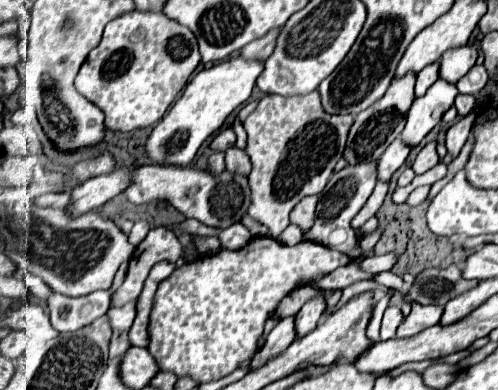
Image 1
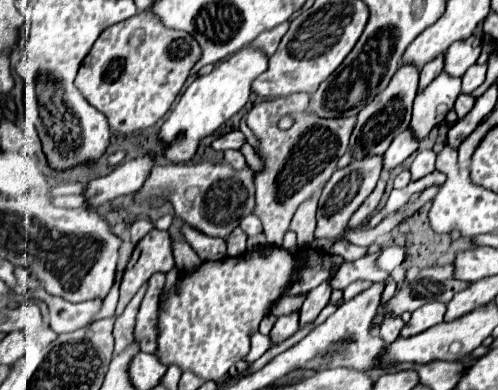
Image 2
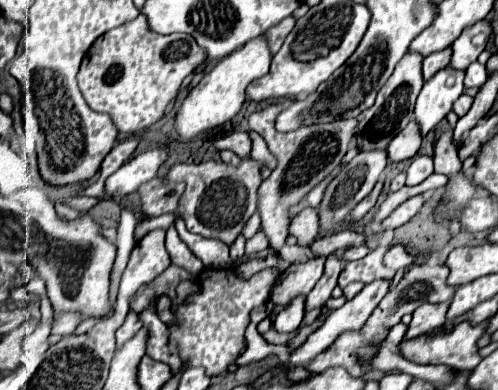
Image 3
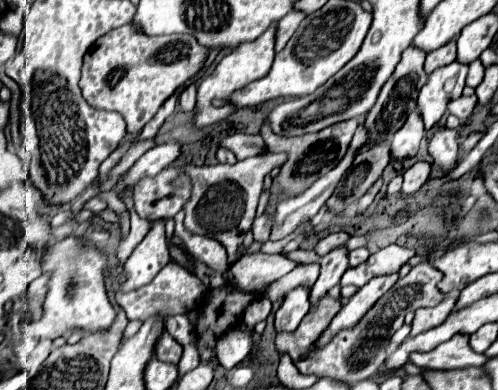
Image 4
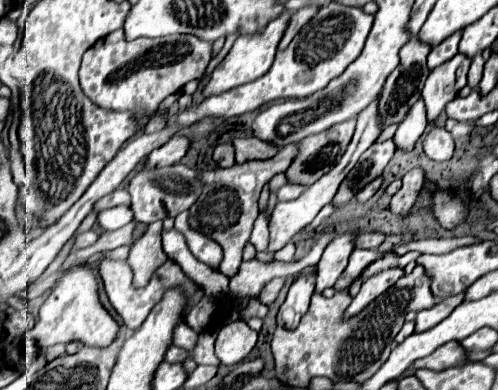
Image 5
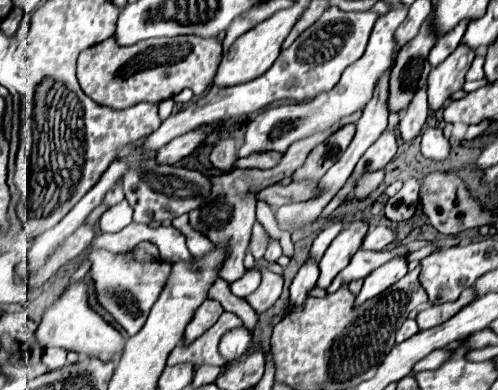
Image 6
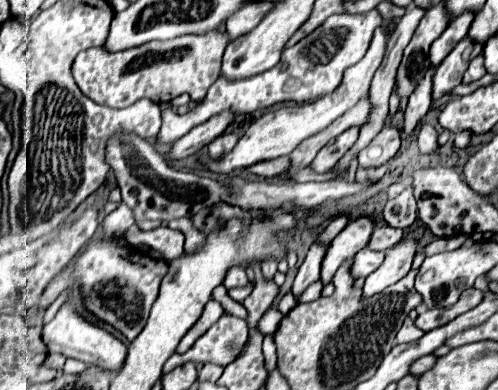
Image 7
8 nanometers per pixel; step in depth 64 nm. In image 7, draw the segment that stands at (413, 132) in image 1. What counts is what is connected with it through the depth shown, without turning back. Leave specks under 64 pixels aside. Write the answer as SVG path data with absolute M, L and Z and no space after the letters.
M464 38L456 44L456 48L444 58L440 66L434 70L432 84L432 100L440 100L444 94L452 92L458 84L462 84L462 76L470 64L470 60L482 52L482 46Z

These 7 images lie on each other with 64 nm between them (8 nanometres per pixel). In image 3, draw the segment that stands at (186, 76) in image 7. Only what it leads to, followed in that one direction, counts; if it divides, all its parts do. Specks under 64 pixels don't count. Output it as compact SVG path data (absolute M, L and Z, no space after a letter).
M138 14L138 18L108 30L92 44L82 60L78 86L96 112L110 114L120 132L134 134L162 118L166 106L178 96L184 78L204 60L204 50L192 36L158 34L148 26L148 18Z

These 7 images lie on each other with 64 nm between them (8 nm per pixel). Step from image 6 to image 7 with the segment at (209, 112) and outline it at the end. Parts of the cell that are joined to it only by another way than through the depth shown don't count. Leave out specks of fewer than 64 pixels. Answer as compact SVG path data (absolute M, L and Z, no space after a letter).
M370 10L366 14L346 14L344 12L344 14L328 16L328 20L324 20L312 34L304 36L292 48L286 48L282 52L278 66L274 66L272 70L262 72L260 76L252 76L248 80L236 80L236 82L218 78L210 86L208 96L202 102L194 104L194 108L188 110L186 114L166 110L162 114L162 128L156 136L156 142L170 144L170 142L178 140L178 136L184 136L186 132L190 132L194 126L198 126L222 112L248 114L248 112L264 110L276 102L288 102L288 100L308 102L308 100L316 100L324 94L334 92L334 88L342 80L344 70L348 66L356 64L366 54L370 40L372 40L372 32L380 24L384 24L384 20L378 10Z

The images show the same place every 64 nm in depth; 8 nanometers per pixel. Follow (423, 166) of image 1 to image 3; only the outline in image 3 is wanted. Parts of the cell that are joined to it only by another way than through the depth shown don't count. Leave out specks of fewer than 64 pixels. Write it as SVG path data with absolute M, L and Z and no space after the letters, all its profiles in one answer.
M418 154L418 156L414 156L414 160L412 160L412 164L410 164L408 172L406 172L406 176L408 176L406 184L408 184L408 186L420 184L420 182L422 182L422 180L426 180L432 172L434 172L434 162L432 162L432 156Z

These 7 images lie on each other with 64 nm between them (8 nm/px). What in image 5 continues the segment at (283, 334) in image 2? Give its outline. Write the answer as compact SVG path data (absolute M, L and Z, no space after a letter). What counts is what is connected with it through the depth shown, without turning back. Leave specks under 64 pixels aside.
M314 276L294 280L284 304L278 310L278 316L276 316L278 326L294 330L298 326L300 318L306 314L312 294L314 294Z

